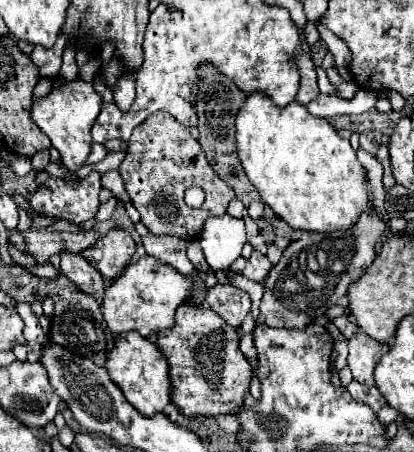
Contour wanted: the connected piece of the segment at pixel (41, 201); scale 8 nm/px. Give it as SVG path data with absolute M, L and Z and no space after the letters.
M89 173L85 179L63 181L49 177L29 199L37 213L61 217L69 223L83 223L91 219L99 209L101 173Z

